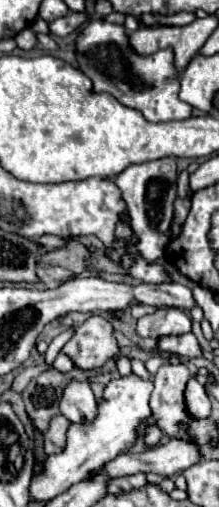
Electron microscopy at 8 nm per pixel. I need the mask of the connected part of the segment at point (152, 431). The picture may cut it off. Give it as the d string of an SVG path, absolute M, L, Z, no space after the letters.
M147 424L145 426L145 434L143 434L143 442L147 444L147 446L155 446L159 440L161 440L161 430L157 428L157 426L151 426L151 424Z

